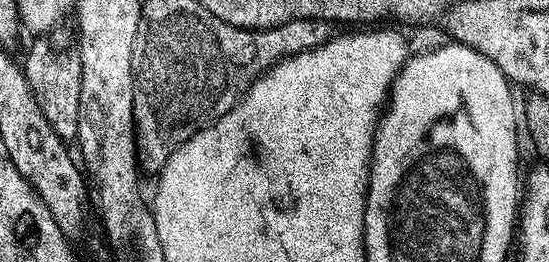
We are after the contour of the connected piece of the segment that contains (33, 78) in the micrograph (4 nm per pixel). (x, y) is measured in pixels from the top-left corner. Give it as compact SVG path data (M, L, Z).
M35 40L27 50L27 59L22 59L21 69L53 132L64 140L78 139L81 112L81 60L78 53L54 50L47 40Z

